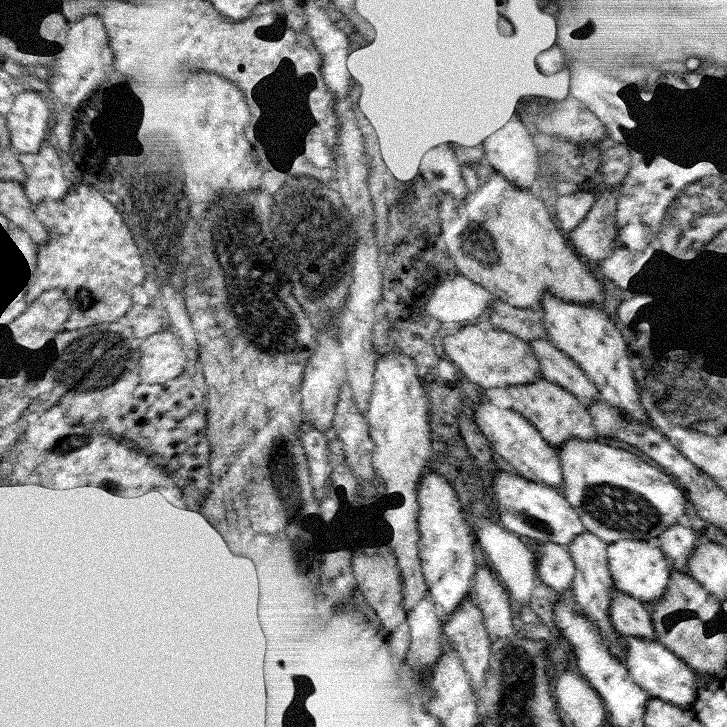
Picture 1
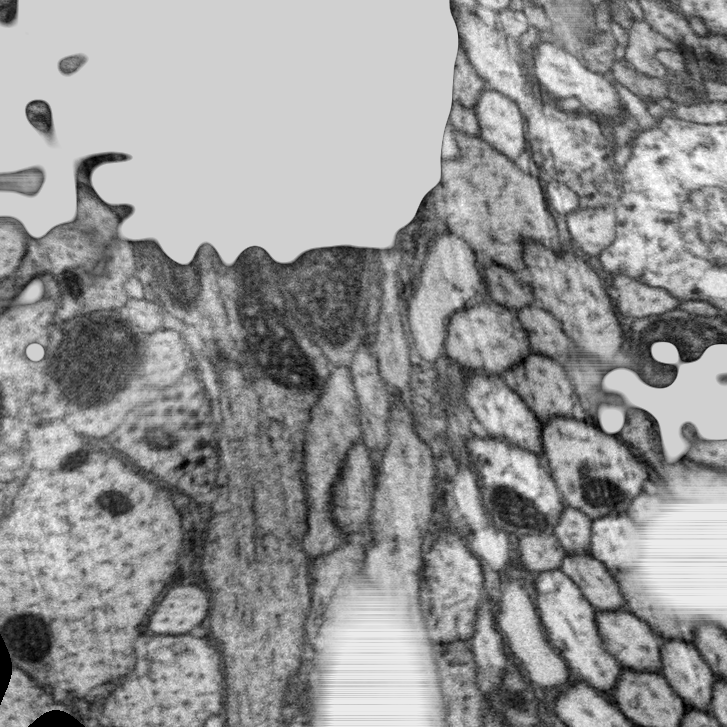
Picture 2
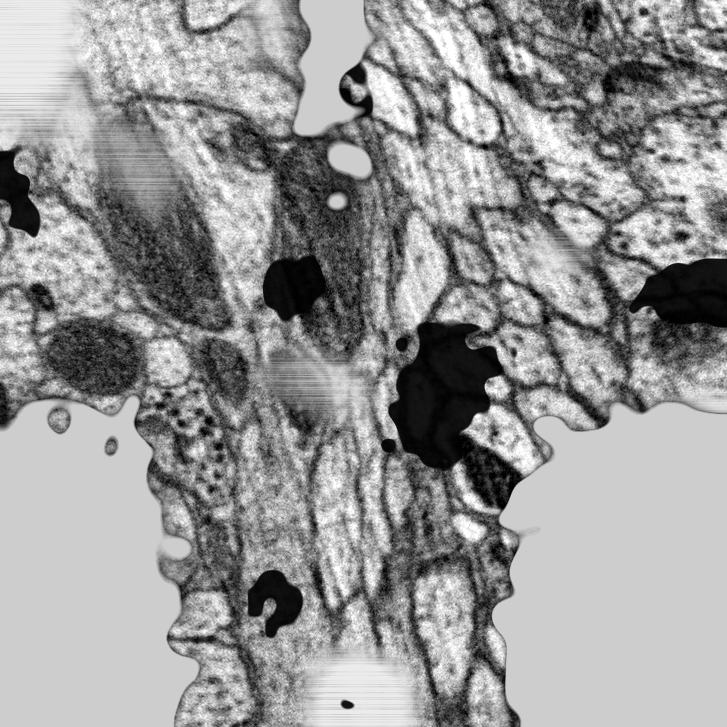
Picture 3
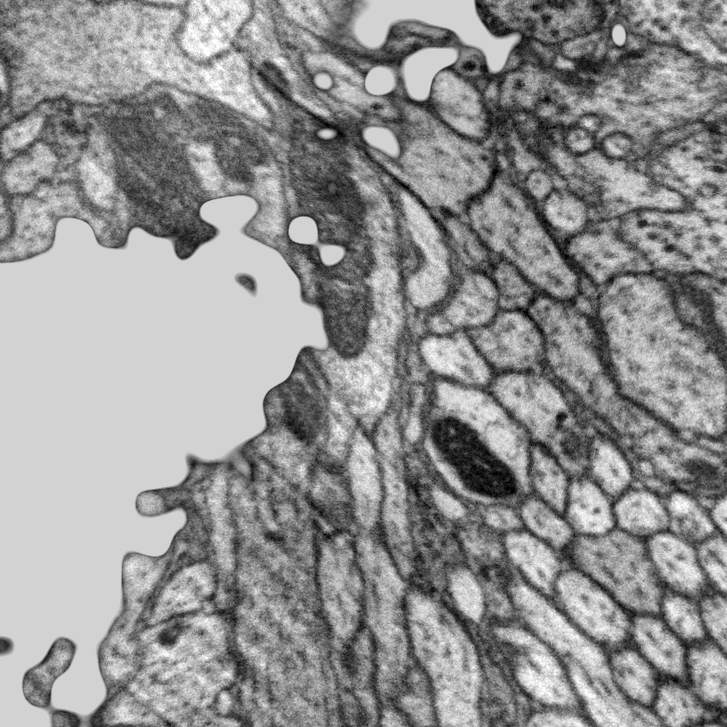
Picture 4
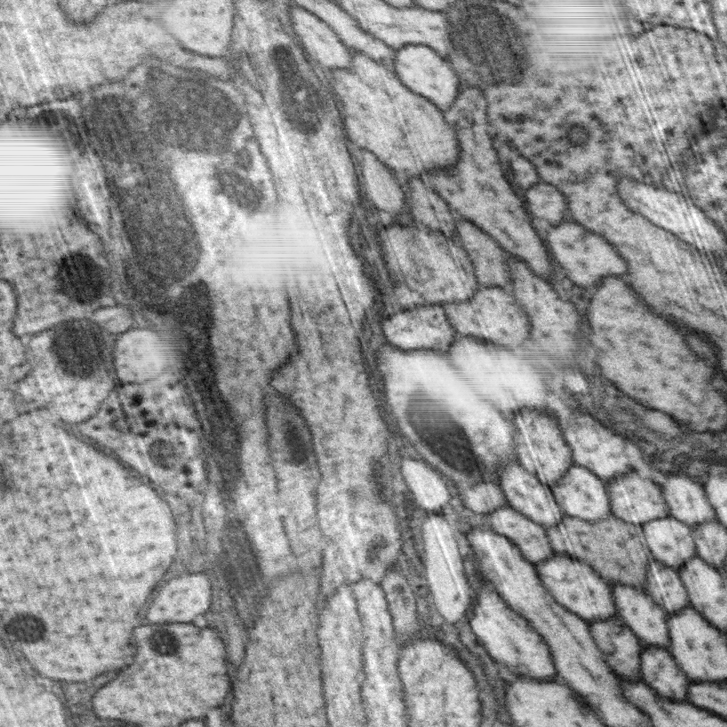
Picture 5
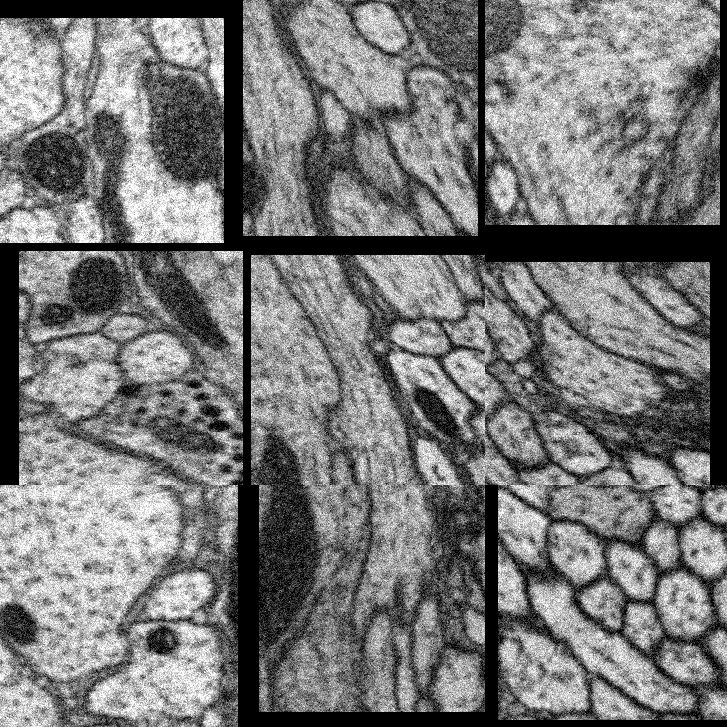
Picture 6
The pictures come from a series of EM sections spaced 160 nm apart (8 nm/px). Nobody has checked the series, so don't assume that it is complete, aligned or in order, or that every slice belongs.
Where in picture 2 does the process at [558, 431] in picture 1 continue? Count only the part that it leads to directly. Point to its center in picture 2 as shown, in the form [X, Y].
[546, 390]

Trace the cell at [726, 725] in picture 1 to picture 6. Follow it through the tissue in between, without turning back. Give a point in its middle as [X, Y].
[626, 563]

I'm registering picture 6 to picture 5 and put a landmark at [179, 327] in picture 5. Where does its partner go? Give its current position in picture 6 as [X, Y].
[205, 330]

